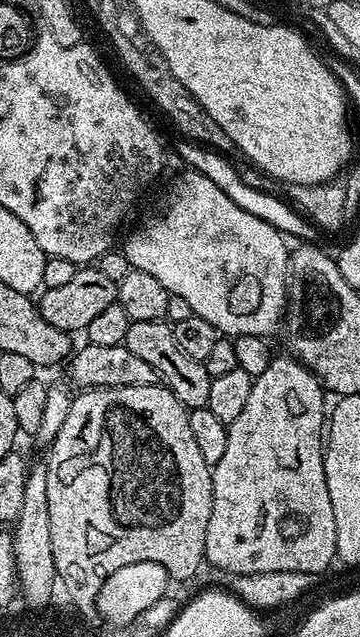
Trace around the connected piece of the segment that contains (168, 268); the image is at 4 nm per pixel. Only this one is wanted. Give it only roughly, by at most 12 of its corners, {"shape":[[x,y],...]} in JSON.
{"shape":[[182,171],[122,244],[221,336],[272,337],[285,236]]}

